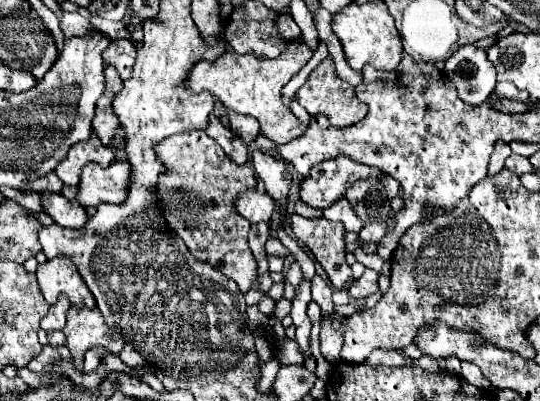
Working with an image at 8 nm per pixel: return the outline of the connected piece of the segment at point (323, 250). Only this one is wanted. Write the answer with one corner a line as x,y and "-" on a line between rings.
297,213
291,215
291,229
295,233
295,237
299,241
303,241
311,253
315,255
315,259
323,265
329,281
341,289
341,287
347,287
347,283
351,281
351,267
345,263
345,241
343,241
343,235
345,235
345,227
341,223
331,223
331,221
325,221
323,217
315,217
315,219
309,219
309,217
301,217

